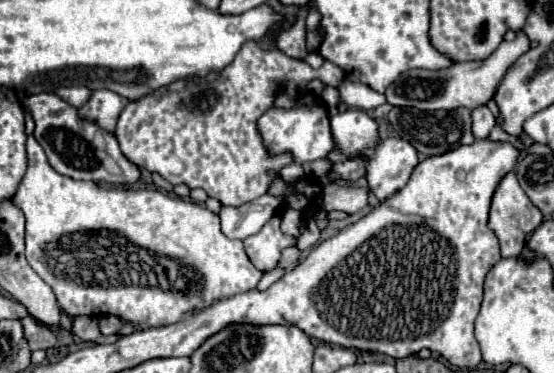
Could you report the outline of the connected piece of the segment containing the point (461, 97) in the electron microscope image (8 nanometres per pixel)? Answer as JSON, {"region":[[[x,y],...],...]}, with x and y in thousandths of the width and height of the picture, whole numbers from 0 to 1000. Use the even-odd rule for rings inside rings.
{"region":[[[935,83],[935,99],[928,110],[906,110],[903,126],[874,164],[852,164],[852,169],[819,169],[816,180],[809,180],[805,190],[769,190],[769,185],[740,185],[729,201],[718,206],[715,223],[708,223],[697,239],[697,271],[708,287],[747,287],[758,298],[787,298],[787,292],[827,292],[827,287],[845,287],[845,292],[859,292],[863,282],[877,282],[913,185],[942,147],[957,131],[957,110],[953,99]]]}

